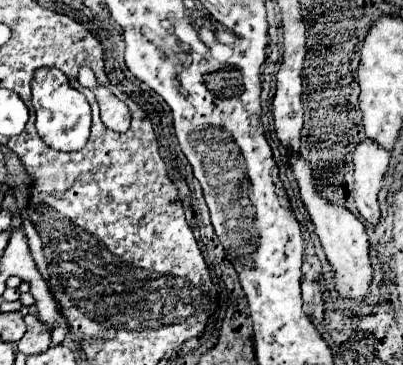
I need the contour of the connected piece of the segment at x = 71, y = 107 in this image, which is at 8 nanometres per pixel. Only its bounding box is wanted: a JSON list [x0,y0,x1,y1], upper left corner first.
[32,69,90,151]

